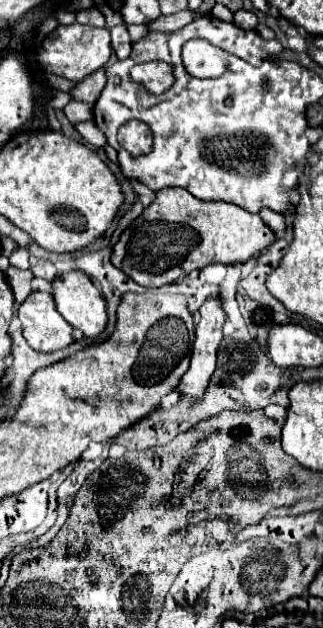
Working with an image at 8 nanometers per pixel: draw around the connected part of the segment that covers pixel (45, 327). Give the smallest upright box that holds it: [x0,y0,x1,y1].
[19,292,73,352]

